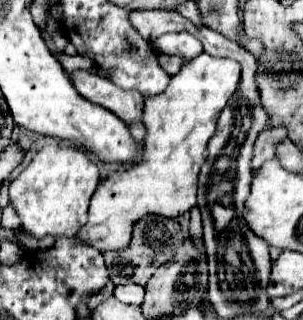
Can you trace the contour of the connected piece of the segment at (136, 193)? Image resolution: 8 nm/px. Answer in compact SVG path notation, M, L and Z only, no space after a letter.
M208 53L184 63L172 77L166 91L146 99L144 125L146 141L142 161L128 171L112 171L92 195L88 223L78 231L84 243L100 251L122 249L130 243L132 225L148 215L178 217L196 205L198 173L208 157L206 145L216 129L220 111L234 95L240 83L240 63L234 59L216 59Z

